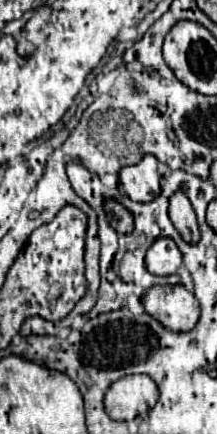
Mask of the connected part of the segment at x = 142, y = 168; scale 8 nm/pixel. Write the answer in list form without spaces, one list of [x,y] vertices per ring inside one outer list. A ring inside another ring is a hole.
[[[144,155],[140,163],[120,169],[120,183],[132,201],[148,203],[160,195],[160,175],[156,157]]]

